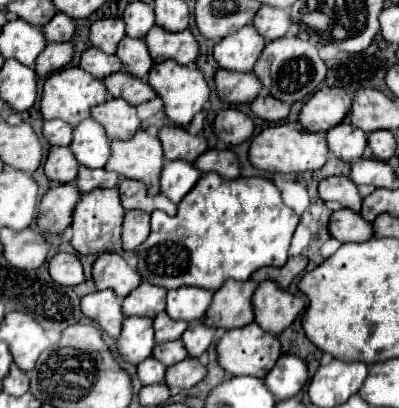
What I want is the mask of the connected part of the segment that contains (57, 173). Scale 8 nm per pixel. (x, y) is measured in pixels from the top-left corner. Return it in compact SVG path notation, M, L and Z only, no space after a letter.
M51 146L47 162L45 162L45 174L49 180L65 184L75 182L79 174L79 162L69 146Z

